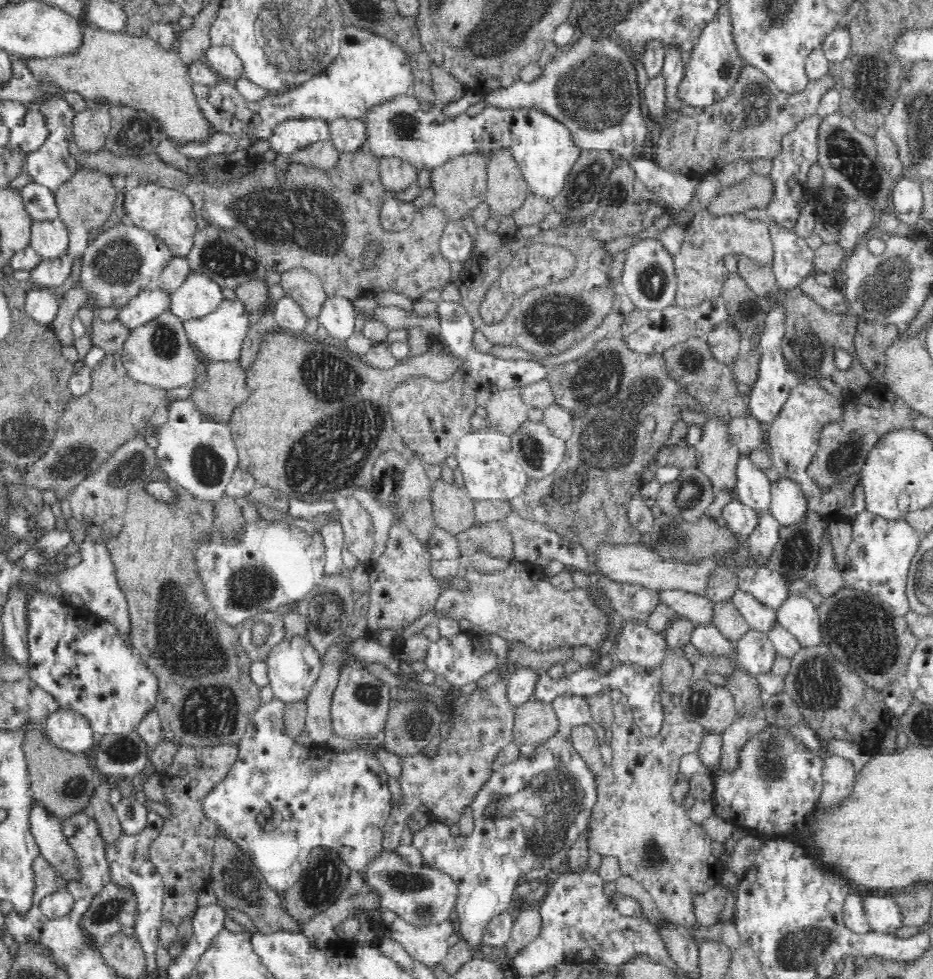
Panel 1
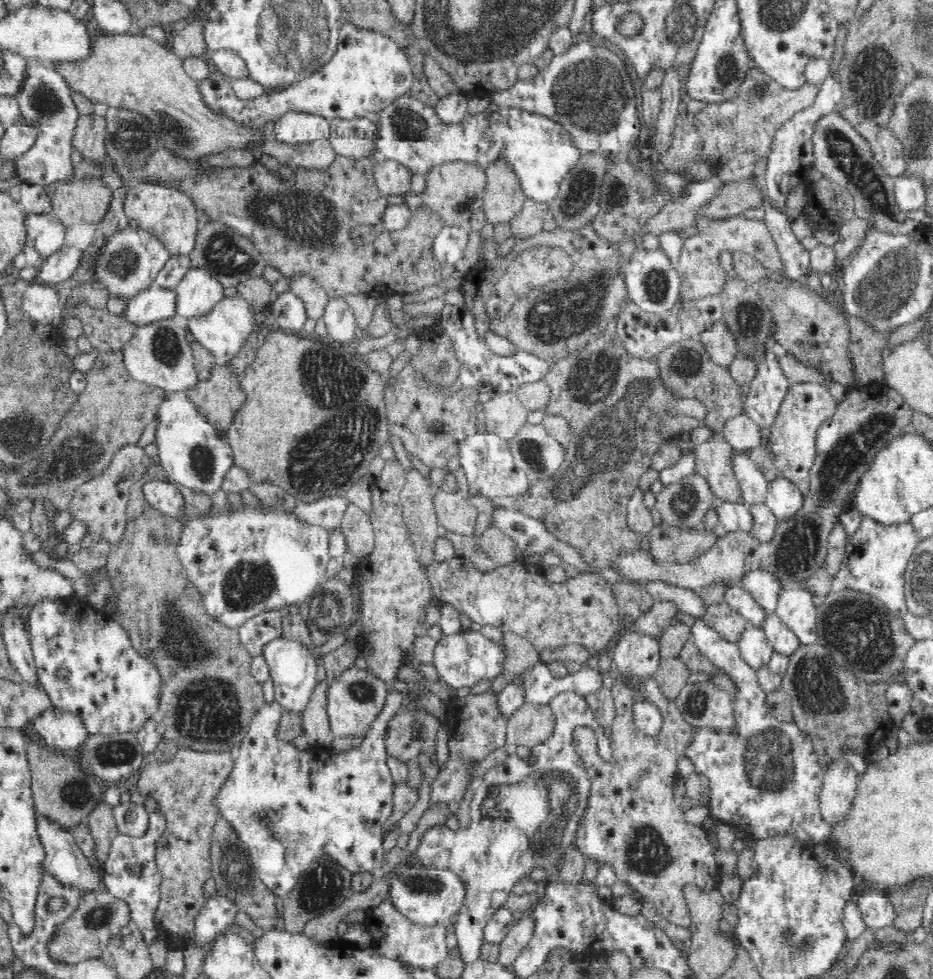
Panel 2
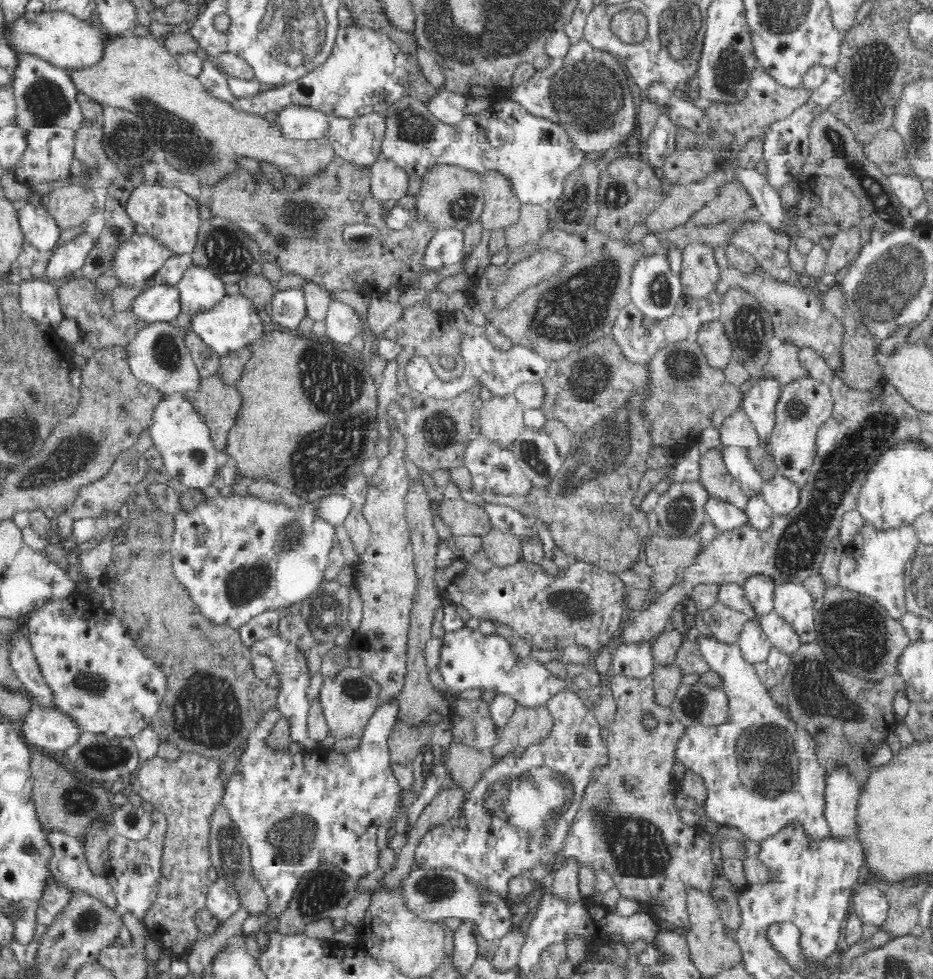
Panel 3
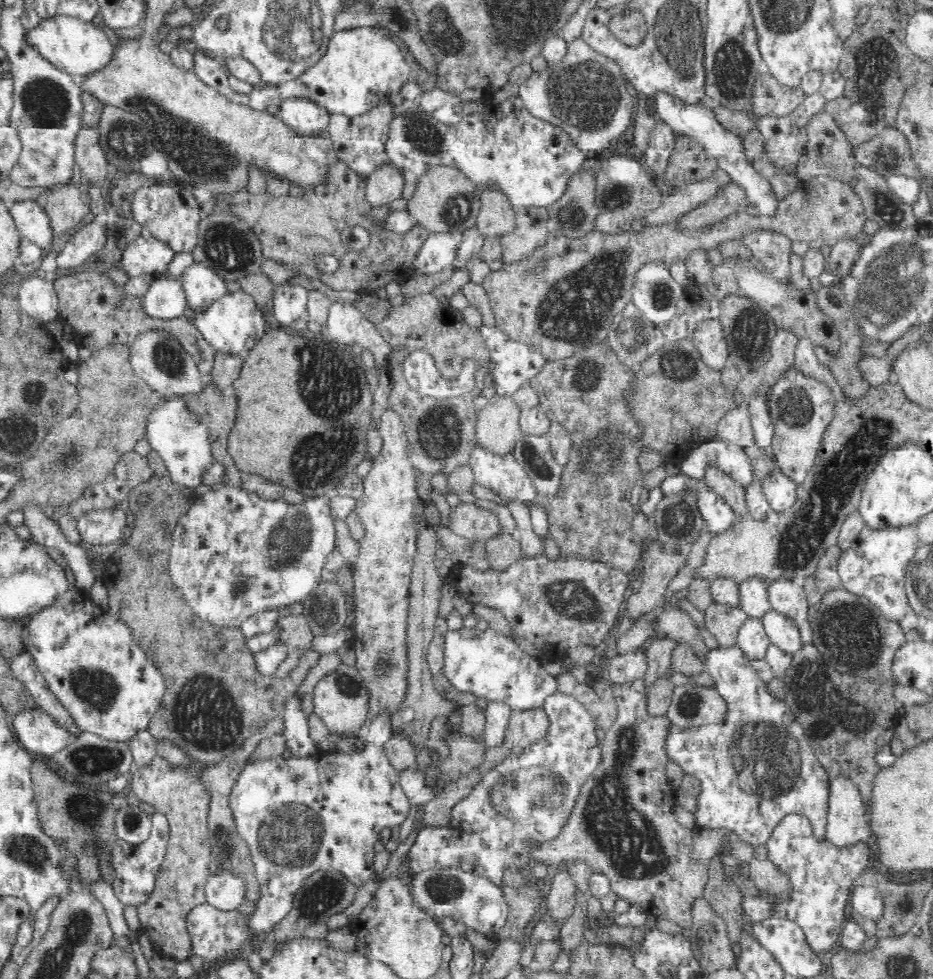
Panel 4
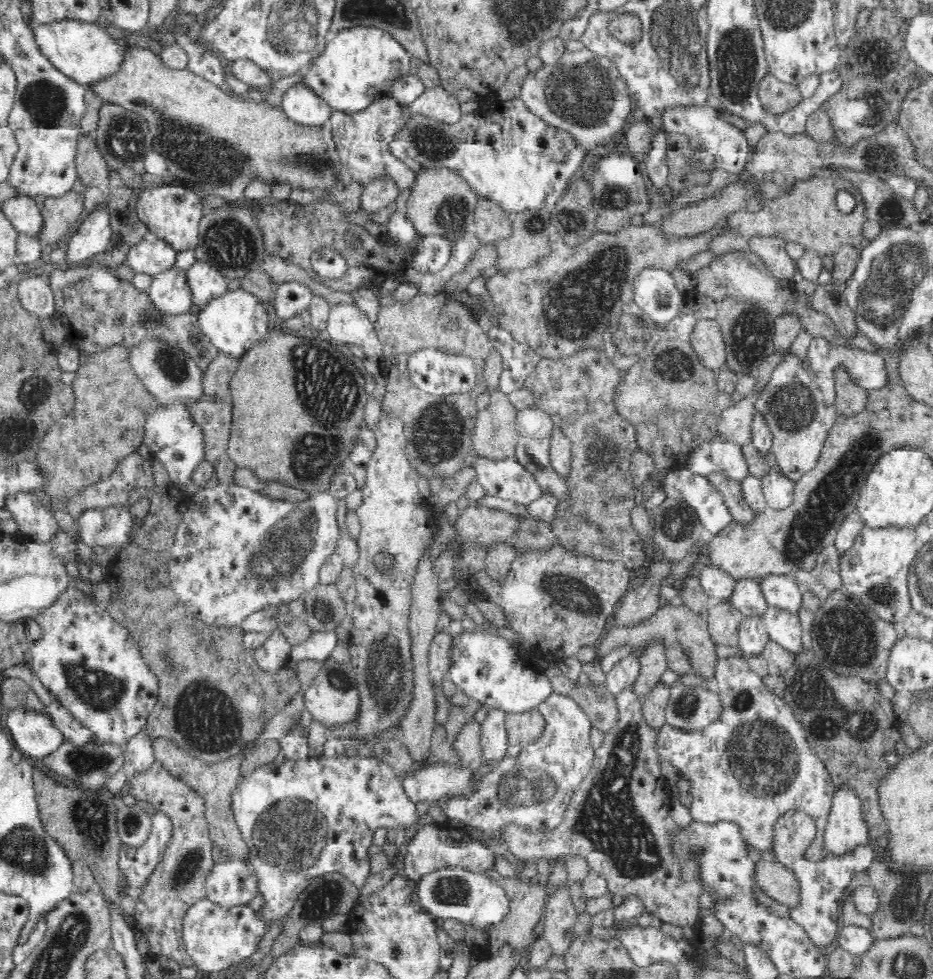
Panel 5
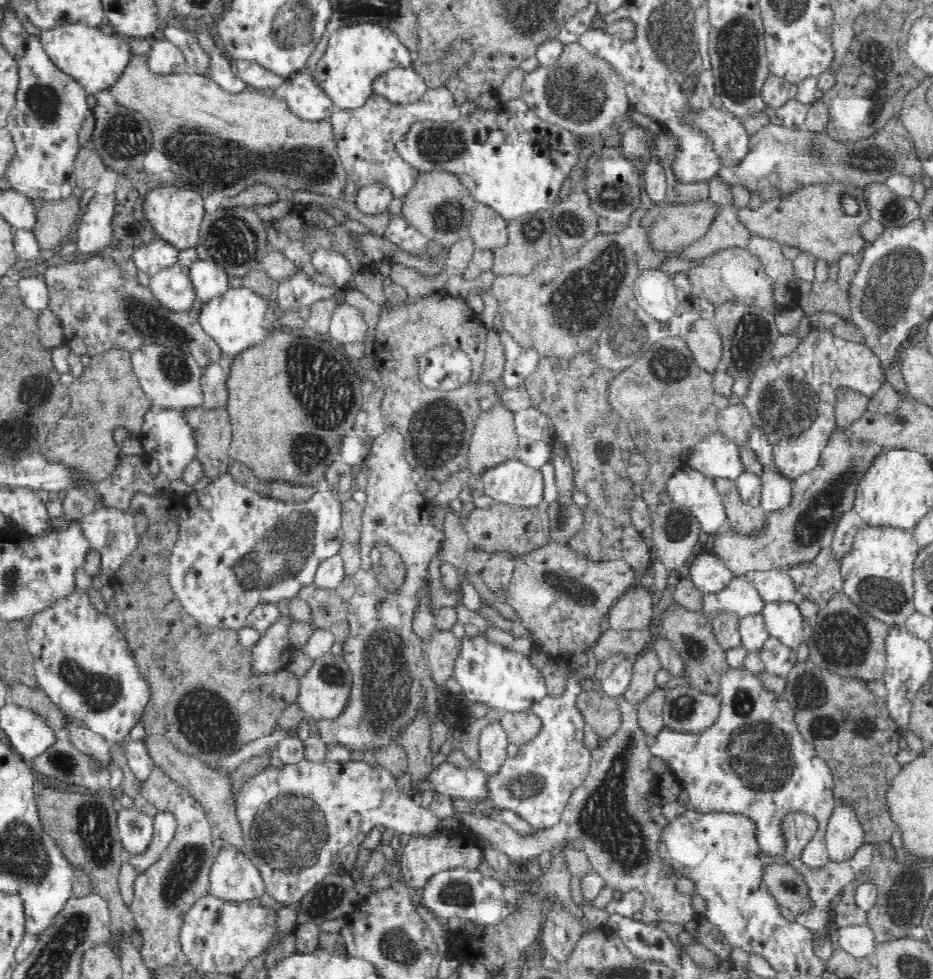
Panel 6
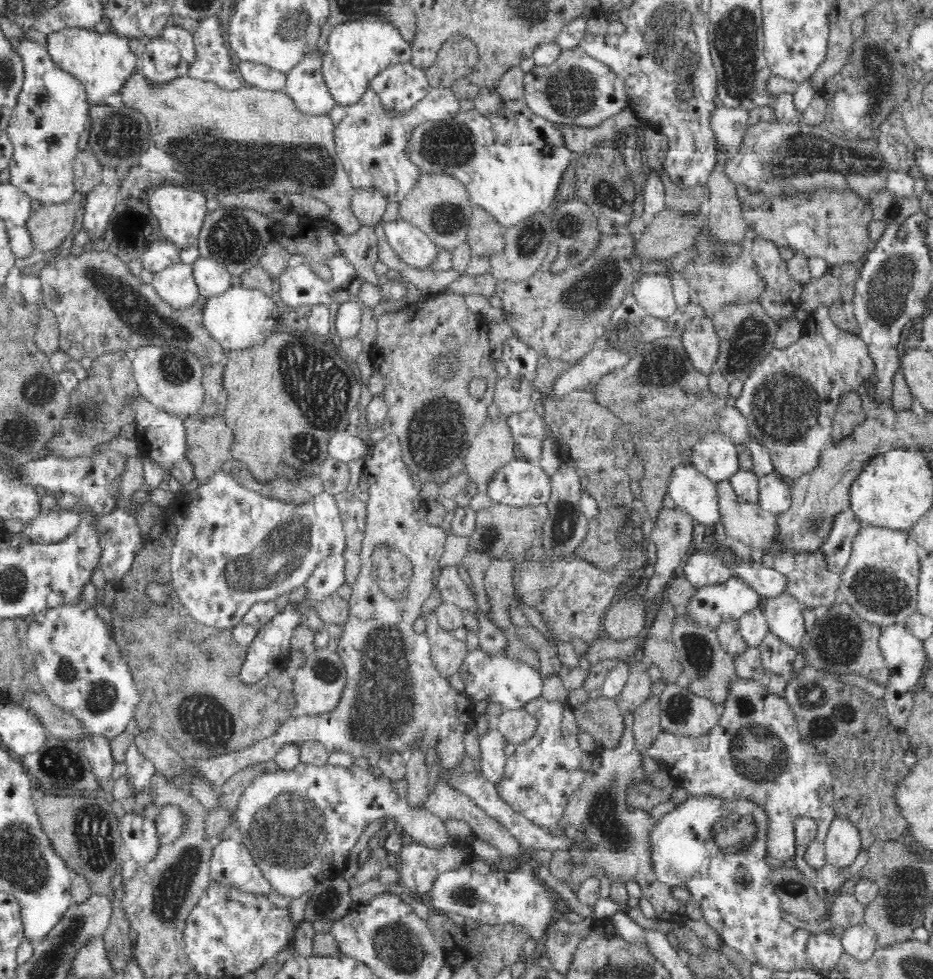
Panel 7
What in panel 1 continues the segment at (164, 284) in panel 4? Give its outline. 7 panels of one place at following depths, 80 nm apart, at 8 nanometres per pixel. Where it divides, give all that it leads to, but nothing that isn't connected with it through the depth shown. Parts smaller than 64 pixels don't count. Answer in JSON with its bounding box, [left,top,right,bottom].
[118,288,171,330]

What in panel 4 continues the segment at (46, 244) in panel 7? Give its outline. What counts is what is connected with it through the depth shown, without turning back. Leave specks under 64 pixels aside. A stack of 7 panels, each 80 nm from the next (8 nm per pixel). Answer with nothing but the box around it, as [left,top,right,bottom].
[44,186,90,236]

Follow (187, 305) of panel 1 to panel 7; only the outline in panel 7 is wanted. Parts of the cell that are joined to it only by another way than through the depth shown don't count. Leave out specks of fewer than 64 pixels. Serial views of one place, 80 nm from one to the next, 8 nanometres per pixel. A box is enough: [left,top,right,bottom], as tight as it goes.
[192,257,232,298]

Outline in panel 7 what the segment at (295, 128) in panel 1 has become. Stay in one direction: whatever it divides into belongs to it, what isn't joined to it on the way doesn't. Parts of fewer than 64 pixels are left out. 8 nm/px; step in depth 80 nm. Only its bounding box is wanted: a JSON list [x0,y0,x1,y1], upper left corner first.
[286,49,337,115]

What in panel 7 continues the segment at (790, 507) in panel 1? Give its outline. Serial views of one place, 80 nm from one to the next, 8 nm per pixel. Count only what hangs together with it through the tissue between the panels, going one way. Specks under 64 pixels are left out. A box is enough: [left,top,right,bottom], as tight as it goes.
[757,470,791,516]

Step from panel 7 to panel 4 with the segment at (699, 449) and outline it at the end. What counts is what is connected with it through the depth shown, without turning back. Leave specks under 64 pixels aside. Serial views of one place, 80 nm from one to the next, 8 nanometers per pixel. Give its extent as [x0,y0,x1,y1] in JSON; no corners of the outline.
[680,439,757,486]

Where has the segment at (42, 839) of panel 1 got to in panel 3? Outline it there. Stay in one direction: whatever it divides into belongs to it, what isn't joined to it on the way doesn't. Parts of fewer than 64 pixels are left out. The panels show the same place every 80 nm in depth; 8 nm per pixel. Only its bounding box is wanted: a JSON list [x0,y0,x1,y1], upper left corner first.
[46,834,121,913]

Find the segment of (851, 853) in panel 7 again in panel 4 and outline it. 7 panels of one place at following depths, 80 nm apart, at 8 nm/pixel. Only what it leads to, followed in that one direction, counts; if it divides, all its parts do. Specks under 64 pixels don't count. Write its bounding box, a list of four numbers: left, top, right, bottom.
[824,775,872,848]

